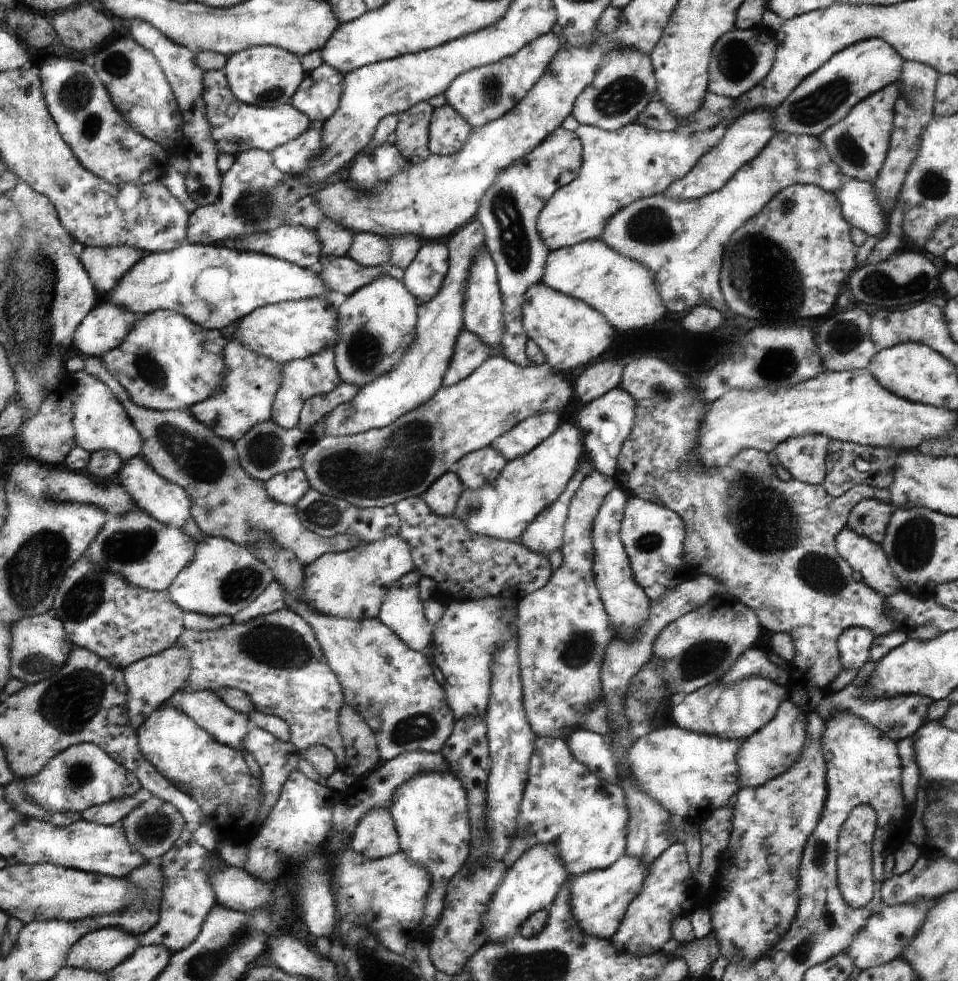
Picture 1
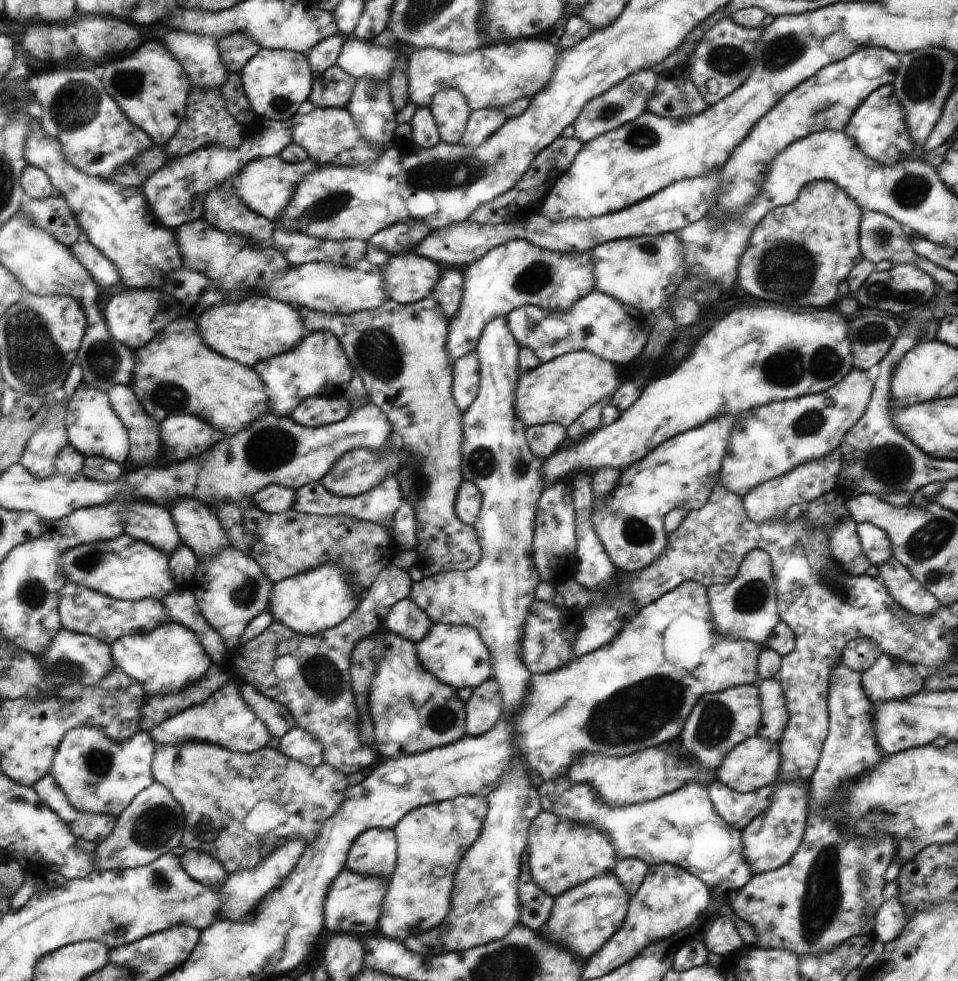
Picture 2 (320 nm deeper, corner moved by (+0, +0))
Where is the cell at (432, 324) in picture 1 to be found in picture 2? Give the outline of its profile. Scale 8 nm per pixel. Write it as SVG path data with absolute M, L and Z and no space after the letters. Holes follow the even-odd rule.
M524 239L513 240L489 250L481 259L461 269L463 295L456 316L449 319L448 351L455 361L476 350L482 331L498 317L525 305L551 311L567 311L589 292L596 290L594 263L589 251L570 254L552 252Z

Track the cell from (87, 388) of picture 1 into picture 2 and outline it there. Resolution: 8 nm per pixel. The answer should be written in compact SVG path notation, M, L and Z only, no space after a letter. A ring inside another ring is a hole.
M82 383L66 406L68 440L78 452L86 452L86 457L104 457L118 464L126 465L130 450L129 436L122 421L114 412L107 393Z

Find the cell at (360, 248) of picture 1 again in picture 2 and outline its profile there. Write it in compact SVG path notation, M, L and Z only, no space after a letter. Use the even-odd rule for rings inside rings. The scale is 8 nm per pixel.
M408 219L378 231L369 246L387 250L392 255L408 253L430 234L431 228L422 221Z

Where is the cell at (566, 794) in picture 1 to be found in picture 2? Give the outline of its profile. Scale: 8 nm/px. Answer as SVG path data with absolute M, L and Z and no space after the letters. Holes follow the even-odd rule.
M559 776L556 780L546 781L537 788L537 791L540 793L542 811L554 813L561 820L592 825L606 833L617 848L618 860L634 857L644 861L647 865L664 863L679 865L689 870L694 876L701 877L705 884L709 885L716 901L730 902L754 876L753 868L745 859L744 841L741 839L742 831L734 828L717 813L717 809L713 808L709 789L704 788L700 783L686 784L669 795L625 807L614 807L608 804L592 785L574 784L570 782L568 776Z

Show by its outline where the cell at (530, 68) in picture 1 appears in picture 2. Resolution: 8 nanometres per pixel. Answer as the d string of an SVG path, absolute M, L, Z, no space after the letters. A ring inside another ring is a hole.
M521 98L503 109L478 109L472 110L468 126L465 128L462 145L480 146L492 138L508 120L520 116L530 106L532 100Z

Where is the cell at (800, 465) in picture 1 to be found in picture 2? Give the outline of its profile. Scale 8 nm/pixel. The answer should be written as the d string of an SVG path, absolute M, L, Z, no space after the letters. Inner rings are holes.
M854 368L840 383L824 392L770 403L743 412L737 418L740 422L733 428L728 452L720 472L720 484L730 492L737 493L738 496L744 498L754 487L760 486L762 483L778 479L804 463L814 462L816 459L832 455L840 448L846 434L860 422L861 416L868 410L869 403L872 402L874 387L874 379L870 378L867 371Z

